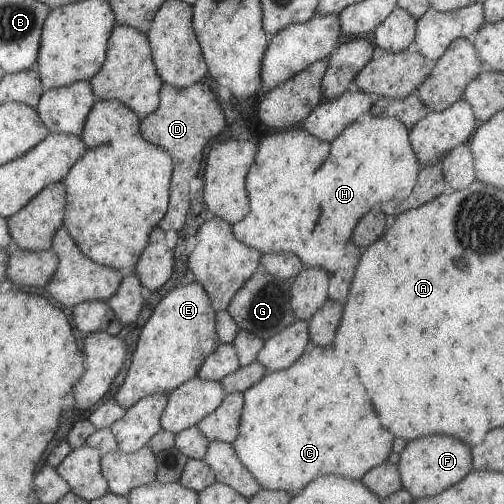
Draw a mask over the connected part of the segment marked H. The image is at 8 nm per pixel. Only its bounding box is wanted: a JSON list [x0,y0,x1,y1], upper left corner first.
[299,110,420,305]

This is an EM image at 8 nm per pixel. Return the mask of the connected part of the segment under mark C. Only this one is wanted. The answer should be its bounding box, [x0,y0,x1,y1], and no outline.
[231,344,393,497]

